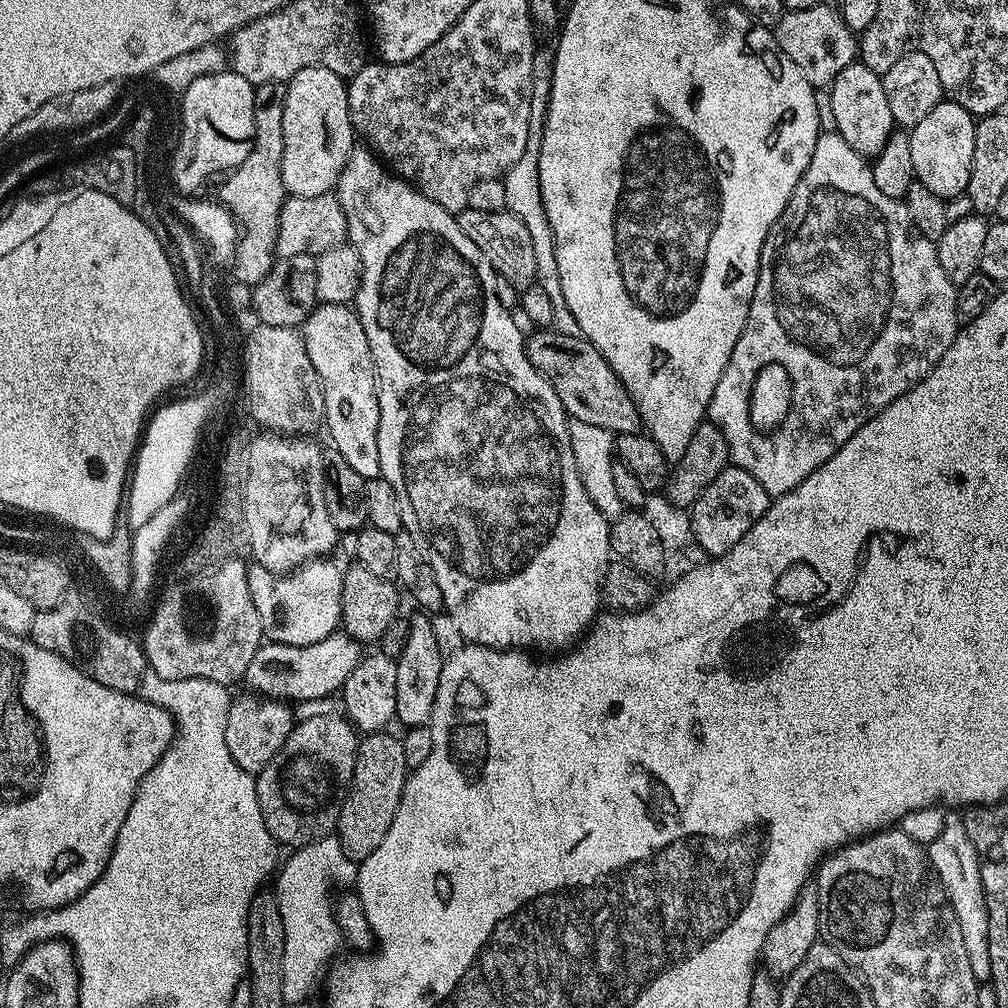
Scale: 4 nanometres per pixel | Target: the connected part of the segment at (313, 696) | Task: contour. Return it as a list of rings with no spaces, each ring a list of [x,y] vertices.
[[[343,630],[332,632],[322,638],[322,642],[314,642],[310,646],[264,642],[250,662],[246,684],[253,688],[253,693],[261,692],[264,695],[261,697],[272,702],[320,700],[331,692],[339,693],[343,689],[346,678],[350,678],[354,666],[358,666],[362,655],[360,648],[361,641]]]

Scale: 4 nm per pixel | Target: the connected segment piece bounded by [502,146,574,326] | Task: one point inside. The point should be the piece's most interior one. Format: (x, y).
(521, 183)

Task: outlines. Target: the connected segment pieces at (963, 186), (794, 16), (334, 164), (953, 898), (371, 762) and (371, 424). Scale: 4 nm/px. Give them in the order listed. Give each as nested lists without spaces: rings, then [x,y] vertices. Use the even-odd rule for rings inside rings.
[[[941,100],[922,122],[915,124],[908,132],[910,162],[913,177],[926,190],[934,190],[944,201],[963,196],[968,191],[970,166],[974,162],[974,134],[976,120],[971,112],[958,106],[953,100]]]
[[[824,2],[818,6],[785,11],[776,24],[774,35],[782,54],[786,54],[798,70],[802,70],[806,82],[810,82],[816,90],[820,90],[823,84],[824,87],[831,85],[836,75],[858,56],[857,33],[849,30],[835,7],[827,8]]]
[[[310,66],[306,70],[298,70],[298,74],[294,74],[291,80],[287,81],[287,86],[286,106],[282,110],[284,191],[288,196],[314,198],[318,194],[326,194],[335,189],[354,147],[354,129],[348,109],[348,85],[345,77],[334,74],[334,70]]]
[[[952,810],[945,815],[942,834],[938,834],[938,838],[926,845],[926,855],[931,871],[944,890],[946,902],[954,910],[956,921],[960,923],[962,942],[966,946],[974,978],[978,982],[991,981],[986,904],[980,877],[980,863],[970,838],[966,838],[966,826],[959,811]]]
[[[385,730],[365,735],[356,746],[352,787],[344,799],[338,825],[342,850],[354,862],[378,850],[382,838],[386,838],[386,830],[390,830],[390,822],[394,822],[394,814],[398,814],[404,783],[408,781],[410,770],[406,766],[403,739],[390,733]]]
[[[317,303],[316,308],[312,313],[304,319],[302,325],[302,335],[304,338],[304,345],[306,346],[306,354],[310,354],[310,362],[314,362],[314,370],[318,374],[320,384],[324,388],[324,419],[323,423],[328,424],[328,436],[332,439],[331,447],[338,453],[342,454],[342,458],[346,458],[346,463],[354,470],[355,473],[360,474],[364,481],[375,480],[380,476],[380,463],[378,462],[378,426],[380,425],[380,407],[378,406],[378,394],[376,393],[376,367],[372,361],[370,354],[370,342],[366,338],[366,330],[362,326],[359,316],[348,304],[321,304]]]

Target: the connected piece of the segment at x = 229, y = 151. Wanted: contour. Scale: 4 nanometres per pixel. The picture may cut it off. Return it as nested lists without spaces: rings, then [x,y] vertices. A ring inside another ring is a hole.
[[[234,72],[231,76],[197,78],[187,93],[187,131],[183,147],[176,156],[176,180],[184,189],[199,193],[200,184],[211,176],[227,174],[250,154],[254,130],[255,87]]]

